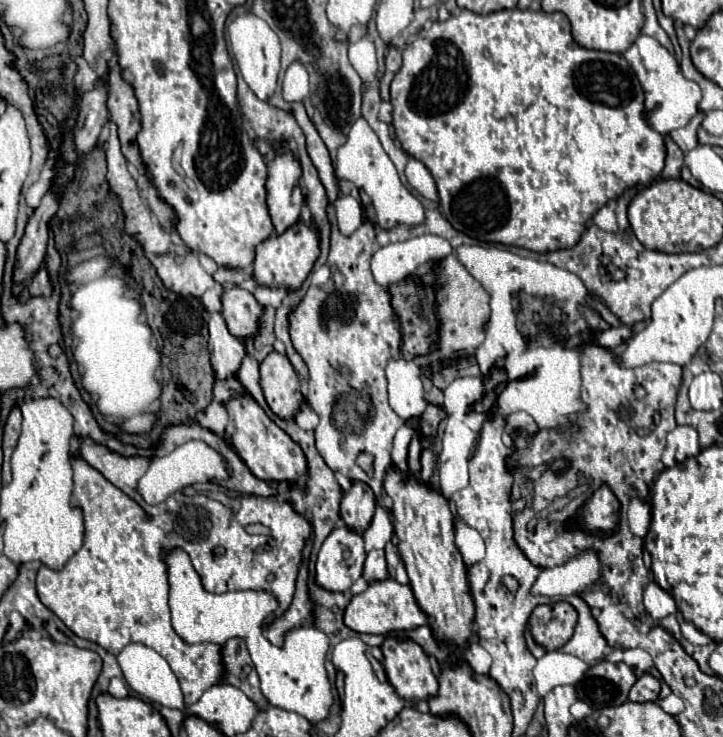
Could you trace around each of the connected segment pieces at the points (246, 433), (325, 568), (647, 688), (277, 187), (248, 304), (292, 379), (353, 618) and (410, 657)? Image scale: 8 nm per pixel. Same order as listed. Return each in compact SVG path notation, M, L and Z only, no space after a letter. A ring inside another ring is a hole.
M233 395L225 409L229 413L227 433L231 435L231 443L237 451L237 455L247 463L251 473L263 481L297 481L299 473L307 471L307 459L297 443L291 441L291 437L279 429L261 409L261 405L251 395Z
M335 527L317 557L317 583L329 591L347 591L363 573L363 537L349 527Z
M643 673L643 675L637 679L637 683L631 687L629 701L637 701L637 703L657 701L659 691L661 691L661 683L659 683L653 675Z
M275 151L275 157L267 161L267 167L267 207L275 231L283 233L297 223L301 213L301 163L297 163L289 151Z
M235 285L223 287L221 303L223 303L221 315L225 317L229 331L241 341L249 341L251 337L255 337L259 329L259 315L263 311L257 299L249 291Z
M271 351L261 363L261 389L267 405L281 419L293 419L301 407L303 393L299 375L289 359L277 351Z
M395 579L375 581L367 591L355 595L345 609L345 625L357 633L377 633L385 635L389 631L405 631L427 625L429 617L419 609L411 585L401 585Z
M387 637L381 651L387 679L403 699L419 703L437 695L437 677L421 645L411 639Z

